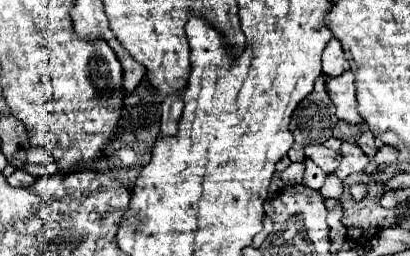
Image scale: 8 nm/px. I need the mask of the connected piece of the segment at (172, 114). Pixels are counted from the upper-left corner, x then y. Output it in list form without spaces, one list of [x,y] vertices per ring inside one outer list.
[[[169,95],[163,103],[161,103],[163,115],[161,115],[161,133],[171,137],[177,135],[177,123],[181,119],[181,111],[183,111],[183,101],[181,95]]]

